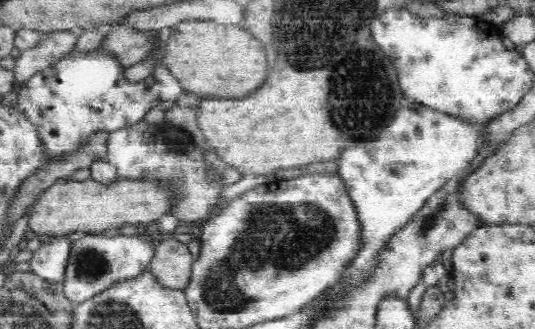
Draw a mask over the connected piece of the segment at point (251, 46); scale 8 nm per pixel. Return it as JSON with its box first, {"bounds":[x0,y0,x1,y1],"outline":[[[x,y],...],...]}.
{"bounds":[163,20,266,97],"outline":[[[184,20],[172,27],[163,52],[163,63],[184,90],[200,97],[244,97],[266,79],[266,53],[246,29],[220,25],[214,20]]]}

